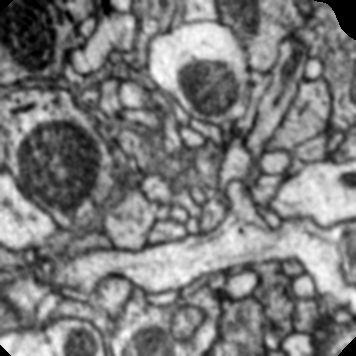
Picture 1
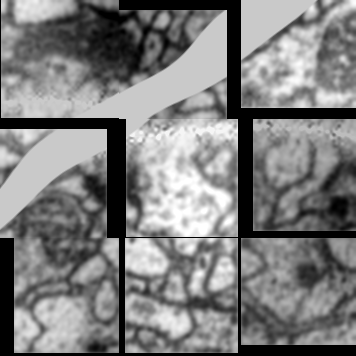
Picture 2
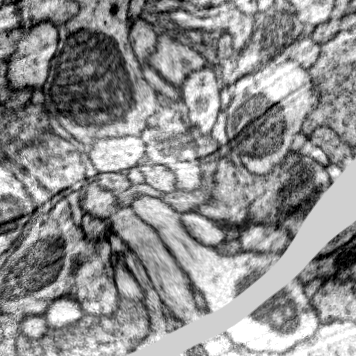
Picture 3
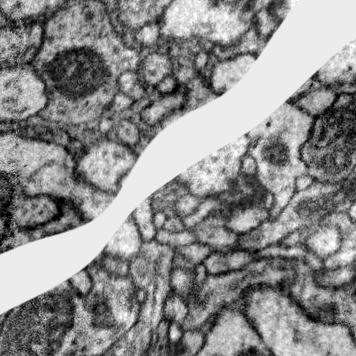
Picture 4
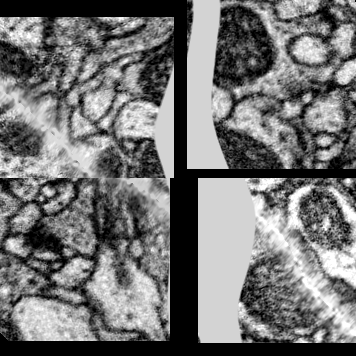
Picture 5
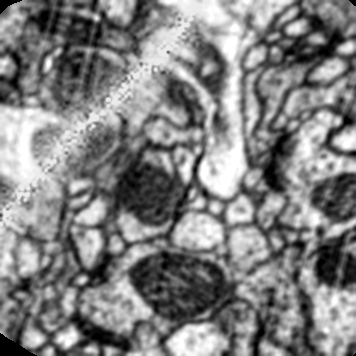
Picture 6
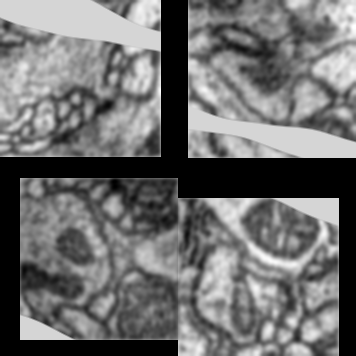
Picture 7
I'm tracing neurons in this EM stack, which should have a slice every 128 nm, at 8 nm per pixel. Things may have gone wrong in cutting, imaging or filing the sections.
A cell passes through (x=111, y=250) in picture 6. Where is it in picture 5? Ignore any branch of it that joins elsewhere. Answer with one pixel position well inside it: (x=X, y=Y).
(x=290, y=109)

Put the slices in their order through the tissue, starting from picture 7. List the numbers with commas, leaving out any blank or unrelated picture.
7, 5, 6, 3, 1, 4, 2

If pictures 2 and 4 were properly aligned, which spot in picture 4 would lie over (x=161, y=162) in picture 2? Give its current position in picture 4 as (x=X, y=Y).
(x=230, y=212)

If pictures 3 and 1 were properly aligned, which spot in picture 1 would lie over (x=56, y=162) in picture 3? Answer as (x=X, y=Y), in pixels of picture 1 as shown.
(x=94, y=264)

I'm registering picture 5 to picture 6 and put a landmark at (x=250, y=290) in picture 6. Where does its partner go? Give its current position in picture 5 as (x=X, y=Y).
(x=101, y=54)

